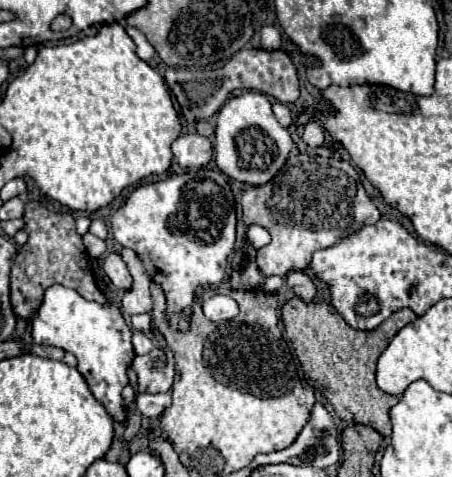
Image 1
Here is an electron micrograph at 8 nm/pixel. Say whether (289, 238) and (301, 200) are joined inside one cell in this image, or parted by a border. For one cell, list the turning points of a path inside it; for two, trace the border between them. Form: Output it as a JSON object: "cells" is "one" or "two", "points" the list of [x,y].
{"cells":"one","points":[[286,237]]}

